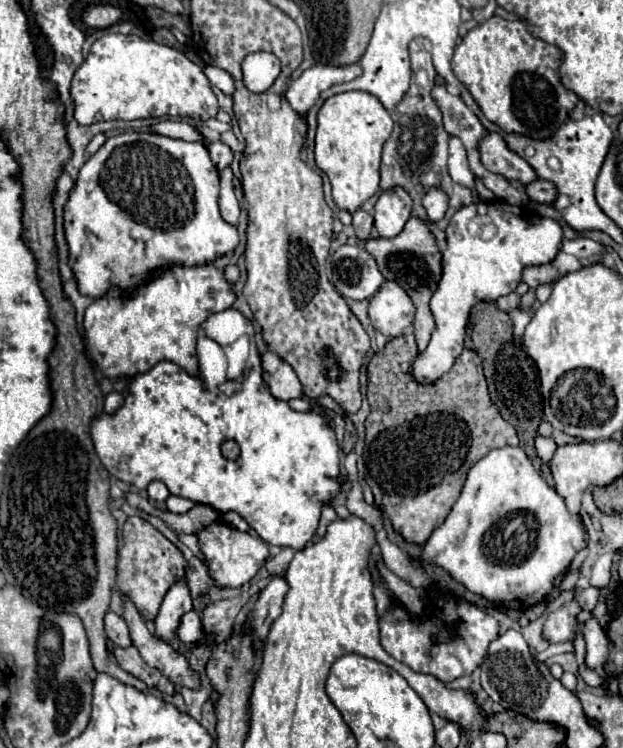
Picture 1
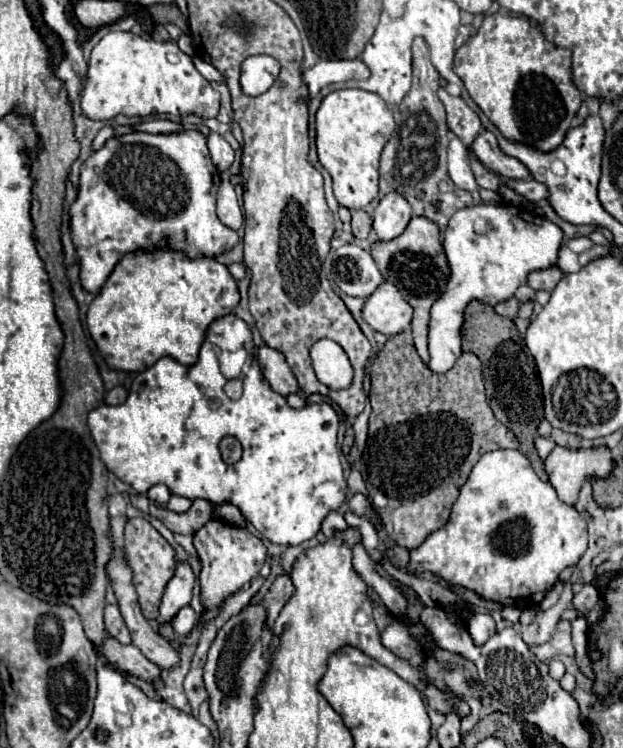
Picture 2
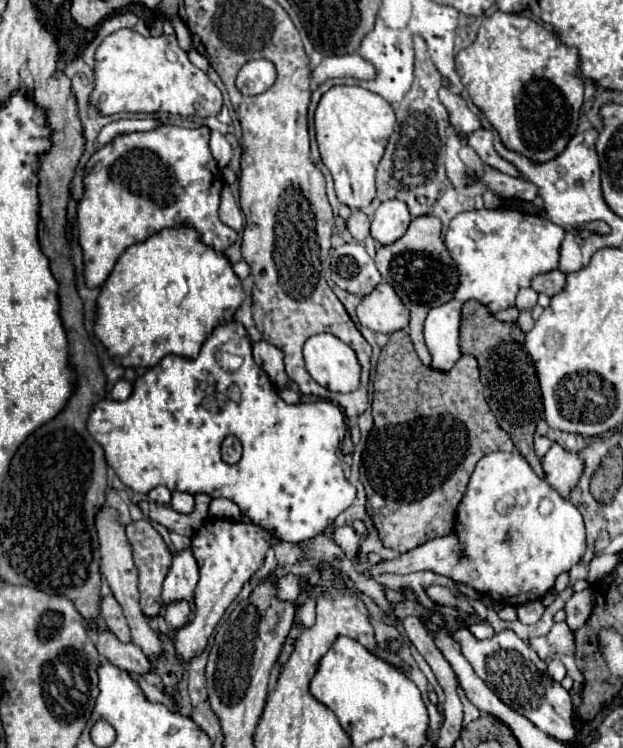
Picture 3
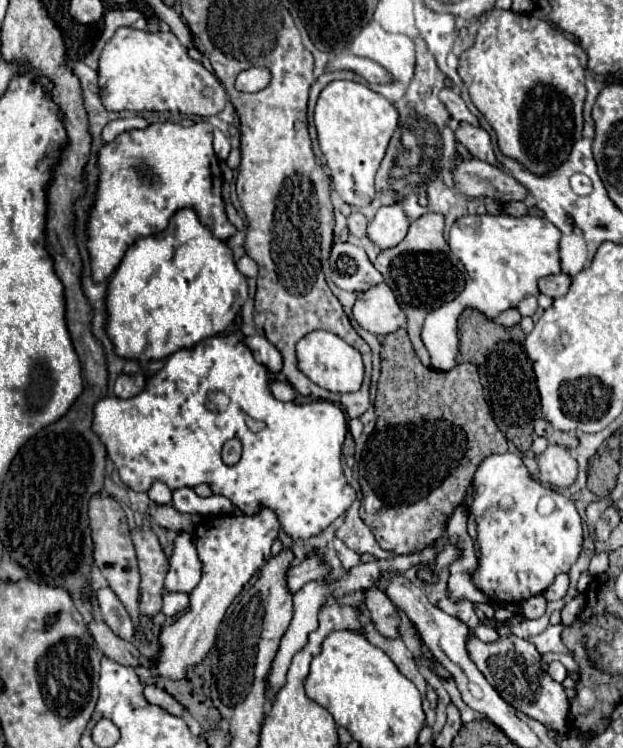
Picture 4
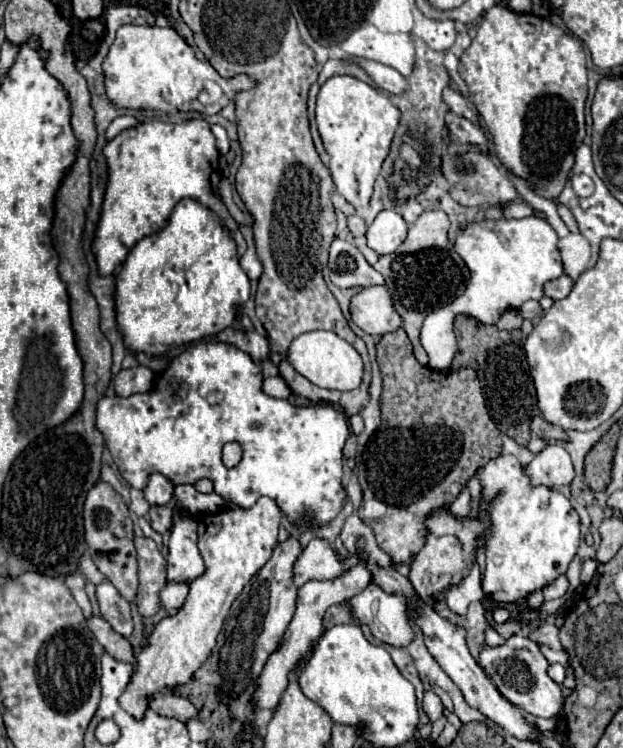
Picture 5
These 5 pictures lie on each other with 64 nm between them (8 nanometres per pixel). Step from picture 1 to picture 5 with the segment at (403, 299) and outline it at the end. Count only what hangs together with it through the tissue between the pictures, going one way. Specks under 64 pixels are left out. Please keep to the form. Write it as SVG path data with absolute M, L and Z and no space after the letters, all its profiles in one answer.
M384 286L362 288L350 300L352 322L370 336L380 338L402 326L398 312L392 306L392 298Z

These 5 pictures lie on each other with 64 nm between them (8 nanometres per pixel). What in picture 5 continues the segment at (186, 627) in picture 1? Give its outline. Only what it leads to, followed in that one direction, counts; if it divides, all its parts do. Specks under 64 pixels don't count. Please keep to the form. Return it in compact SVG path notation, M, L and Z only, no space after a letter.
M166 582L166 586L164 586L162 592L160 592L162 606L164 606L168 612L178 610L178 608L184 604L186 596L188 596L188 584L186 584L186 582Z

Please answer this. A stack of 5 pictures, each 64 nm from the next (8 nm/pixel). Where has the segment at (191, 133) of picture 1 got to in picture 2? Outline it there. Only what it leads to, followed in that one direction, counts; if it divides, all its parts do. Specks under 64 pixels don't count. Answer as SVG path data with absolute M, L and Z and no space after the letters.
M146 120L146 122L138 122L138 124L130 124L130 128L132 130L140 130L140 132L154 132L154 134L182 130L180 124L168 122L168 120Z

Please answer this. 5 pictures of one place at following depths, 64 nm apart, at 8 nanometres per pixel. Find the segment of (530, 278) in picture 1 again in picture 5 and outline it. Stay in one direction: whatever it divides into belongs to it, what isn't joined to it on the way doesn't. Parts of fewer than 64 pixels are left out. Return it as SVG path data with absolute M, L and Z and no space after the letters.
M564 274L564 276L548 282L544 286L544 294L550 296L552 300L562 300L562 298L566 298L572 292L572 288L574 288L574 280Z

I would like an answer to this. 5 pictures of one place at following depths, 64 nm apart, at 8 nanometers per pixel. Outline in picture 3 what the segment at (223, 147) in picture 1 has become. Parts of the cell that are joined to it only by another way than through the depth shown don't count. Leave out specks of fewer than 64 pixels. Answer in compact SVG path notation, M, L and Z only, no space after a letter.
M212 132L212 136L210 136L210 150L212 150L212 156L216 158L220 168L228 166L230 158L232 158L232 148L230 148L228 140L220 132Z

